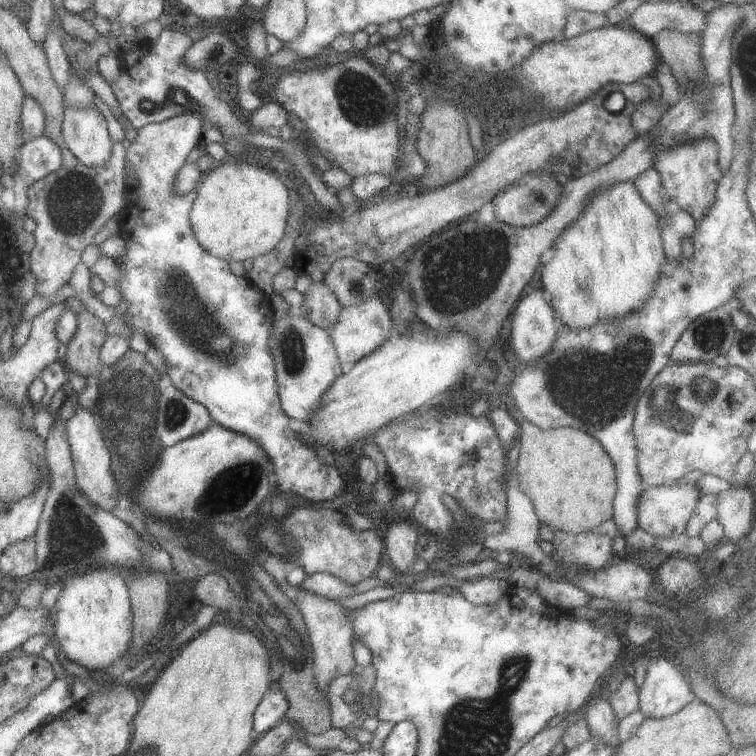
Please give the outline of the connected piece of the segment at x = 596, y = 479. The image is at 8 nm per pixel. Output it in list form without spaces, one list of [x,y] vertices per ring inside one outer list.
[[[527,421],[519,426],[515,476],[519,490],[529,498],[542,530],[575,536],[591,533],[612,516],[615,494],[613,463],[601,444],[573,427],[541,430]]]

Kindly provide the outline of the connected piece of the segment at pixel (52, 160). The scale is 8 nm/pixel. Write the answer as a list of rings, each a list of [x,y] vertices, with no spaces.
[[[44,135],[24,141],[17,151],[17,167],[29,182],[37,182],[61,166],[61,146]]]

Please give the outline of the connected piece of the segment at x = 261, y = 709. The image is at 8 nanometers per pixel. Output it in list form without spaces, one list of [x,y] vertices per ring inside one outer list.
[[[267,691],[252,714],[252,740],[257,740],[260,735],[267,732],[272,726],[283,720],[287,712],[288,700],[281,691]]]

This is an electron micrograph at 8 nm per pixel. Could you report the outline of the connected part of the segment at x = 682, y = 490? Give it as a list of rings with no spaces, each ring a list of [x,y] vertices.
[[[693,482],[673,486],[645,487],[637,499],[637,527],[653,537],[679,536],[684,532],[685,524],[693,512],[693,506],[700,498],[701,496]]]

